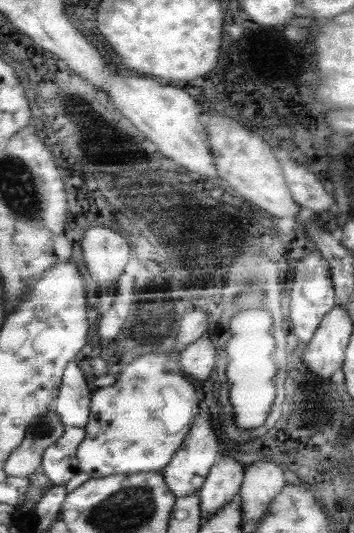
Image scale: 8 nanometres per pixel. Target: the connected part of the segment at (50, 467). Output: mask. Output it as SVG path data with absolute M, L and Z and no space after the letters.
M66 426L61 439L46 449L42 467L52 486L65 486L75 473L79 473L76 454L84 437L83 427Z

